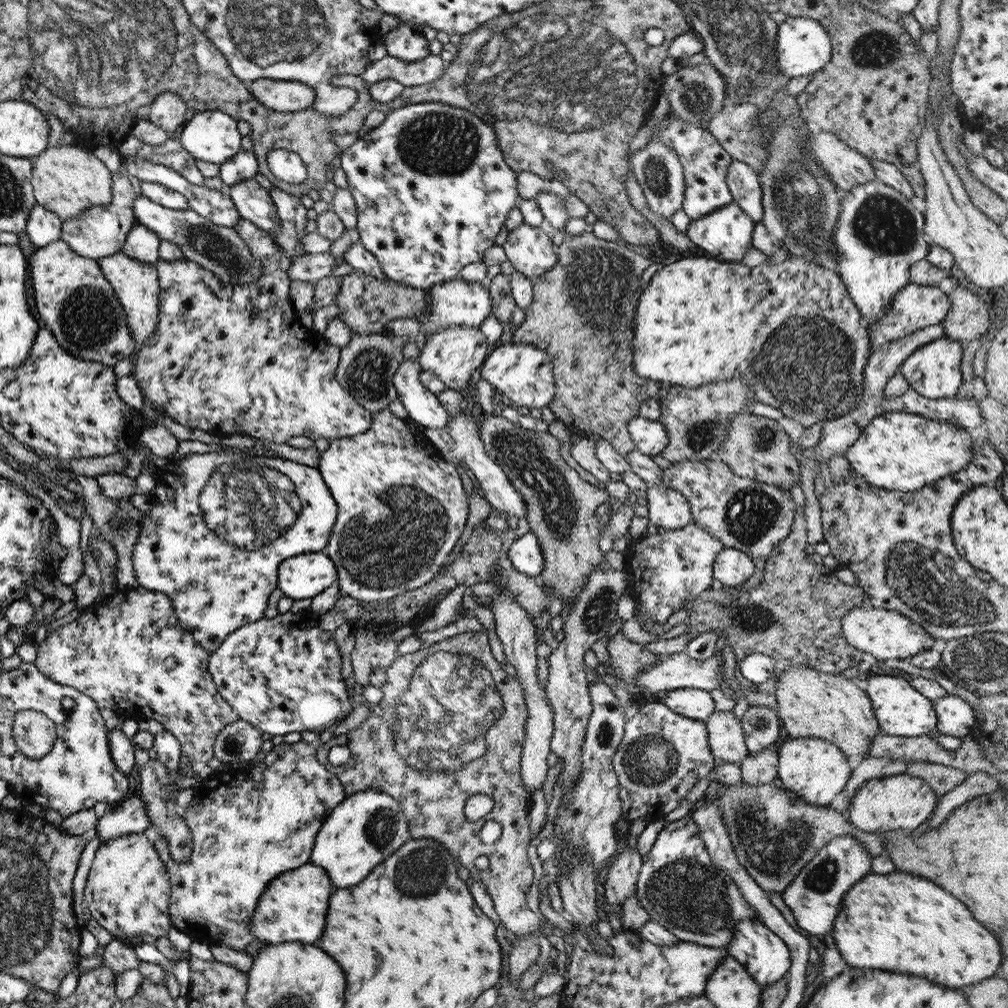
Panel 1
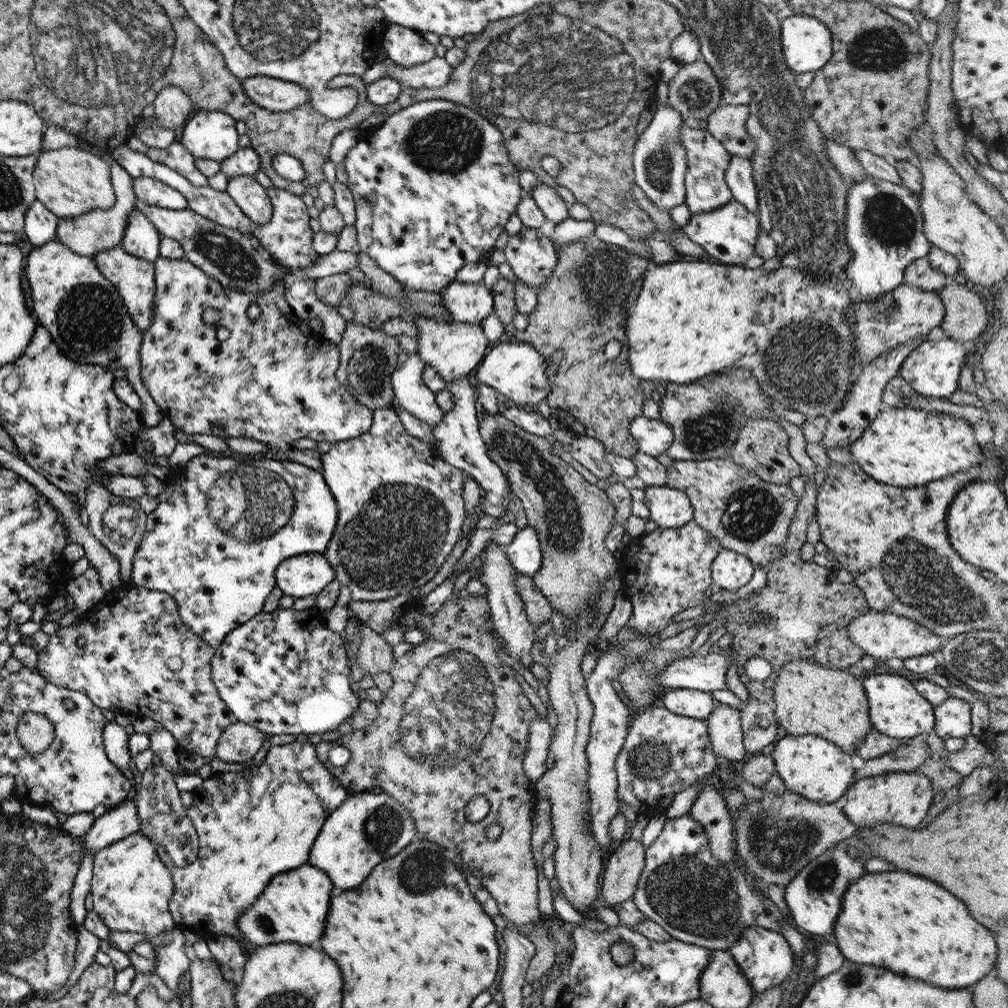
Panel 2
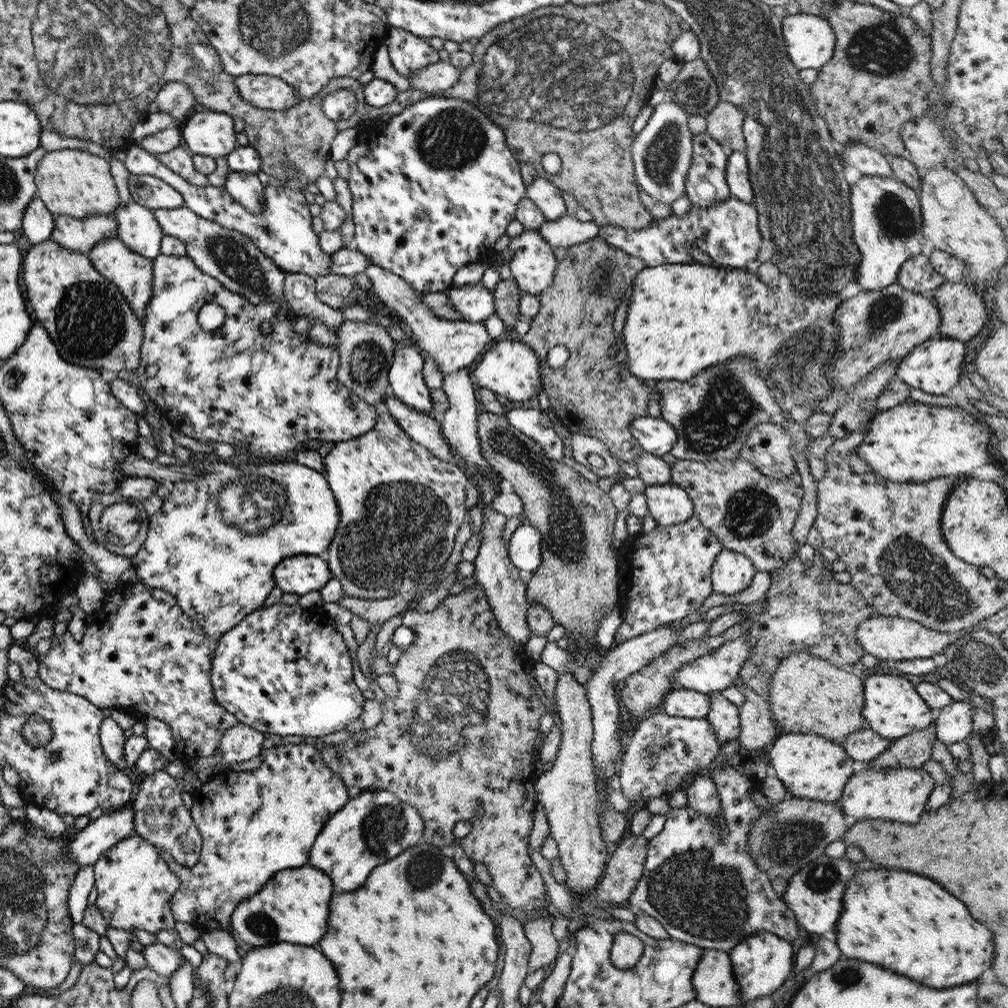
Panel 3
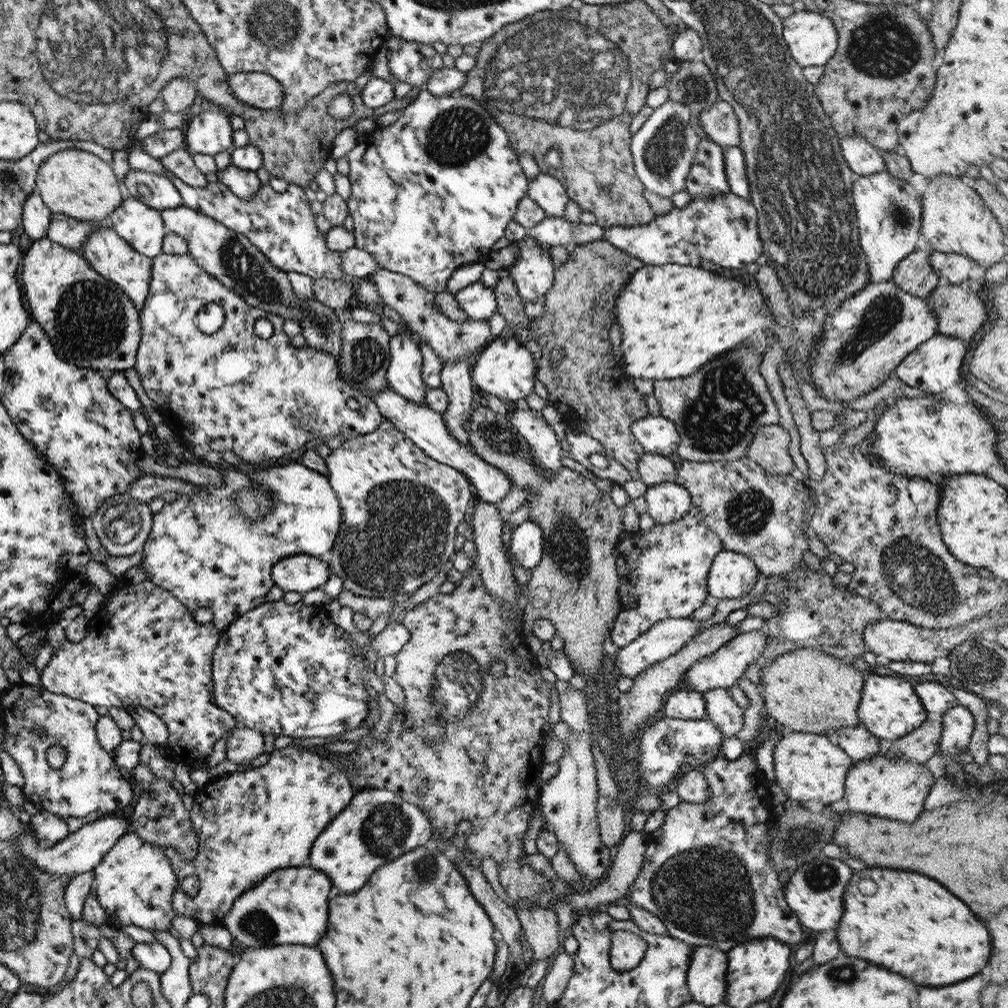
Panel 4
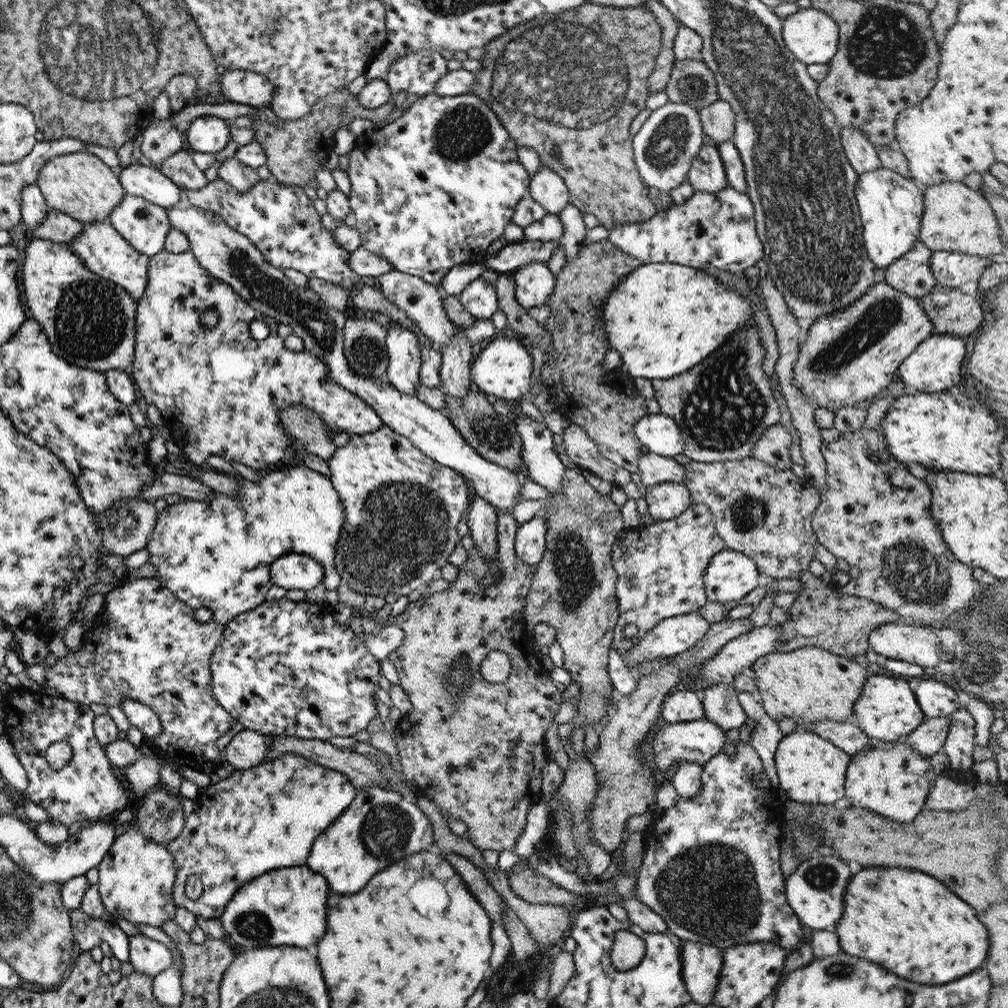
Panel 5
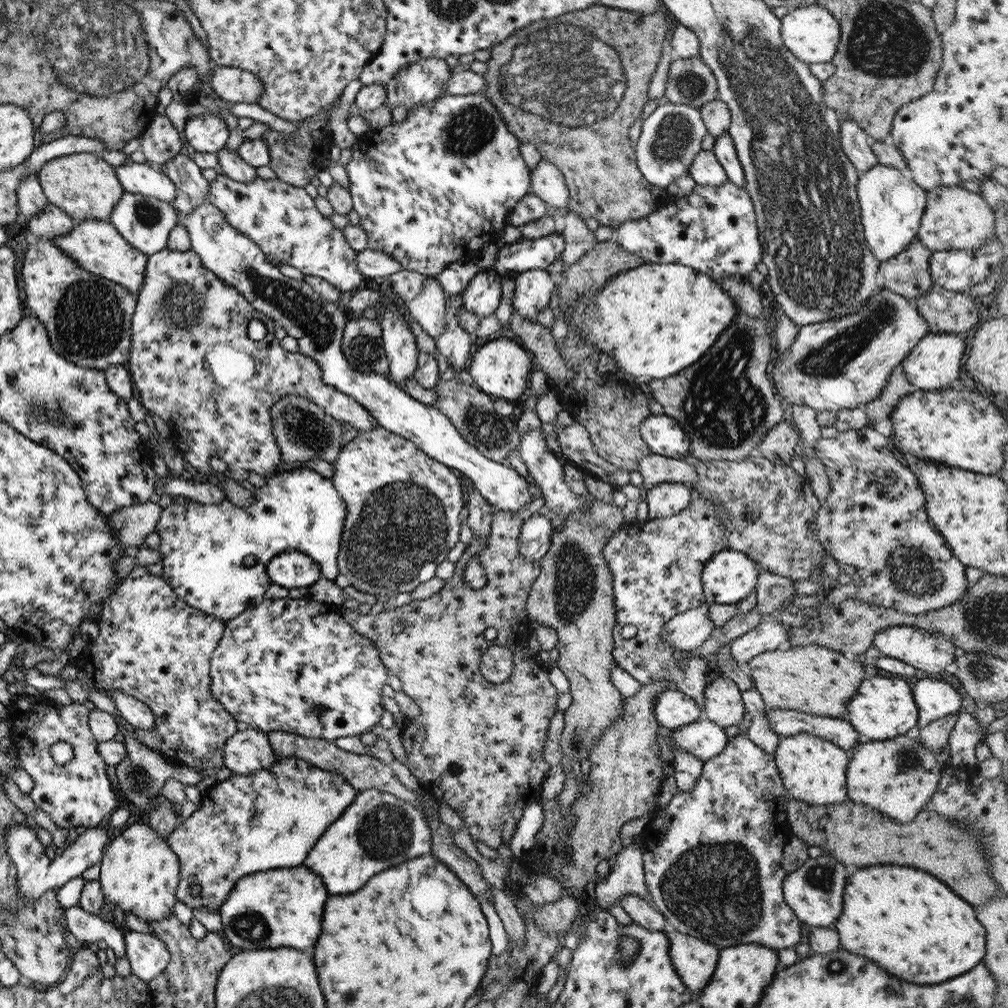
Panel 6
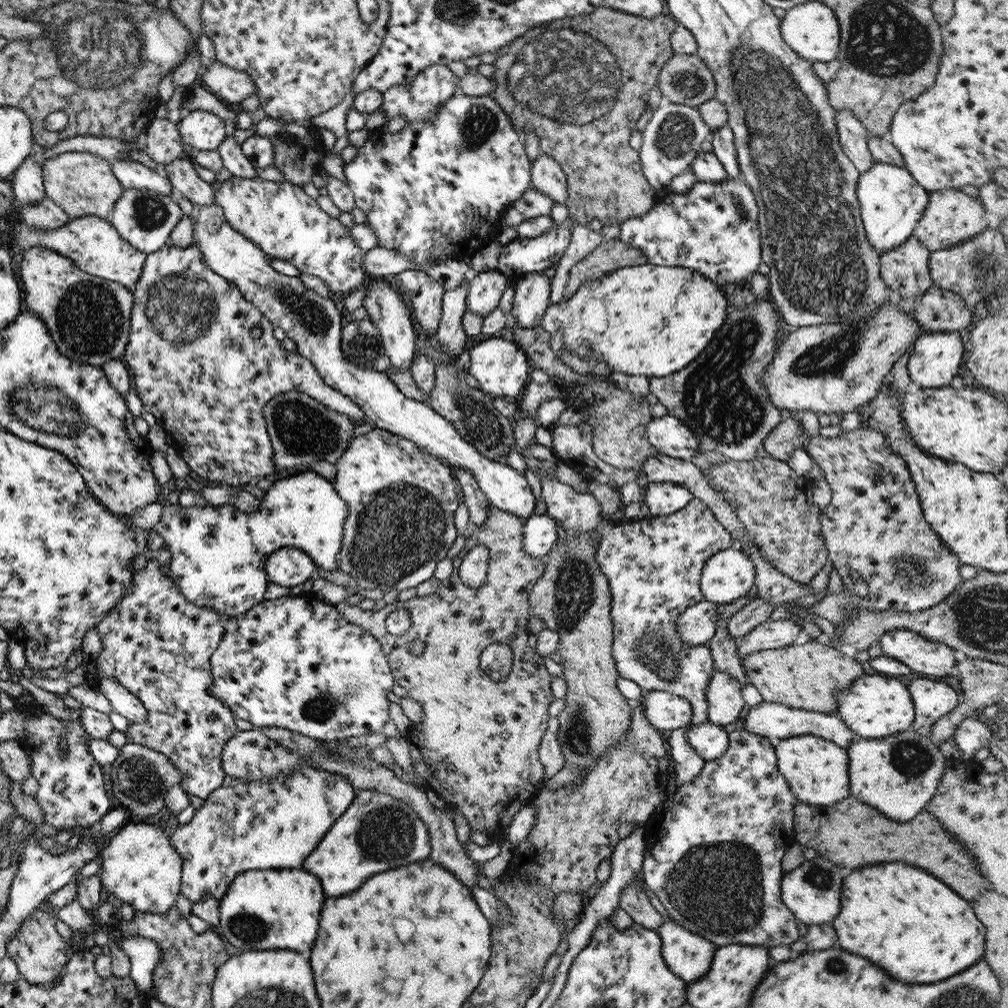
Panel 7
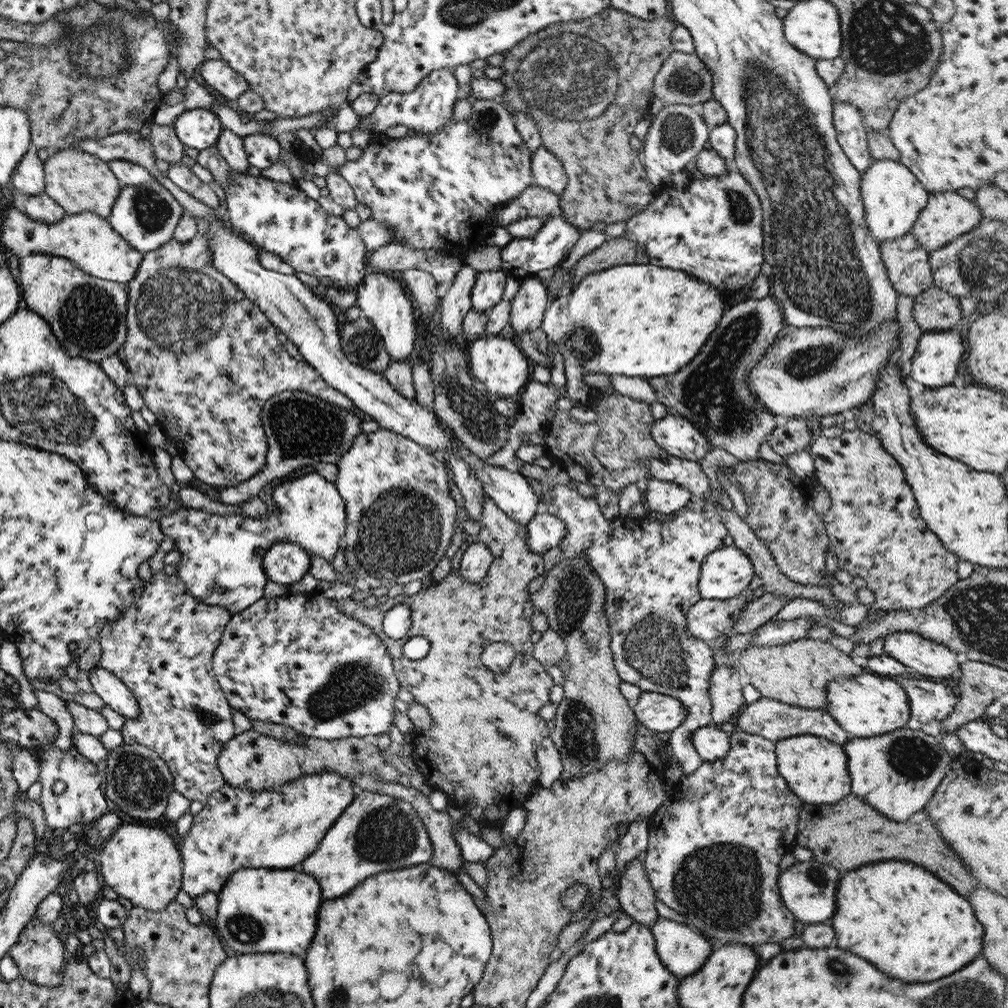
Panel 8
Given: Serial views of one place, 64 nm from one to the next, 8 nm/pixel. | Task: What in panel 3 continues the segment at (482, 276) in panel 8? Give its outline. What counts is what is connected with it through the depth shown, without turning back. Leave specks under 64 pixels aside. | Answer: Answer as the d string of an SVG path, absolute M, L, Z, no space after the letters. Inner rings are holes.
M480 282L451 287L446 290L449 304L457 310L461 320L470 323L483 322L494 313L494 300L490 290Z

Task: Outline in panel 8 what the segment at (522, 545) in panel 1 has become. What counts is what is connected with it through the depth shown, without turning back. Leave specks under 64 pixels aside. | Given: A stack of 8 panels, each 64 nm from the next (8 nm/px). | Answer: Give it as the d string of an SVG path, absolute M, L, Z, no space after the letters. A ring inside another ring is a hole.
M547 511L536 514L522 527L527 533L529 552L544 556L545 552L559 545L566 533L564 522Z

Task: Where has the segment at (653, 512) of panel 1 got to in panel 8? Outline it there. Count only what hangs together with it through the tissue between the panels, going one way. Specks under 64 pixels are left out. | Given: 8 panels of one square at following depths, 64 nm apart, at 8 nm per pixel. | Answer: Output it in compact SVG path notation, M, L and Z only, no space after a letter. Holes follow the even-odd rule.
M648 479L644 499L647 511L669 515L683 508L693 497L678 484Z

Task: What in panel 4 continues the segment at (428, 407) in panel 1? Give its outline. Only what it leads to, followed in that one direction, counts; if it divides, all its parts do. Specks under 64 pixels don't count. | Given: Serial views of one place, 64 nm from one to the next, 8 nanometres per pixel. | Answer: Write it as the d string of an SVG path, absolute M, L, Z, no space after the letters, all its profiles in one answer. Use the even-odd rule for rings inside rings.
M408 331L395 334L389 337L388 353L390 365L384 376L387 386L407 402L425 404L427 387L420 375L422 356L416 339Z

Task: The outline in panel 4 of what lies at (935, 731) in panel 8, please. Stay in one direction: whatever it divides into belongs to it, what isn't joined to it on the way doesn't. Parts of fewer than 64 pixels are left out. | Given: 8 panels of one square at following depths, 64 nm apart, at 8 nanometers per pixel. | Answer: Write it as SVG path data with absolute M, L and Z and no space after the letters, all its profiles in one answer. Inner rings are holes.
M921 681L912 689L930 717L939 717L958 704L955 695L935 681Z

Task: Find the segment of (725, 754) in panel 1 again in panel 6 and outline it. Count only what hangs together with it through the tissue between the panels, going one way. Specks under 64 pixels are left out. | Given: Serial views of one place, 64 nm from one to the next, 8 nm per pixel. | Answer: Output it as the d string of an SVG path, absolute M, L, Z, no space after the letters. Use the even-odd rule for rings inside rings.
M730 678L710 679L704 688L703 698L703 718L722 729L736 725L745 713L740 690Z

